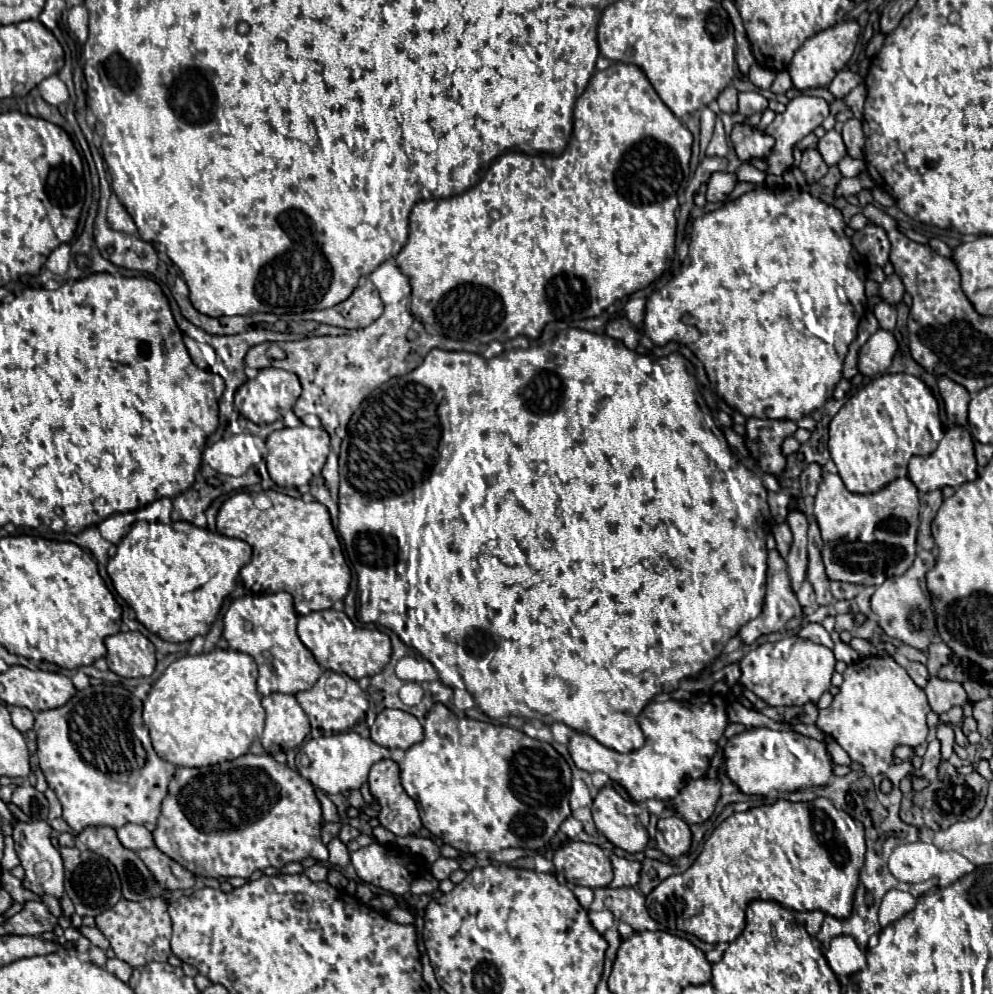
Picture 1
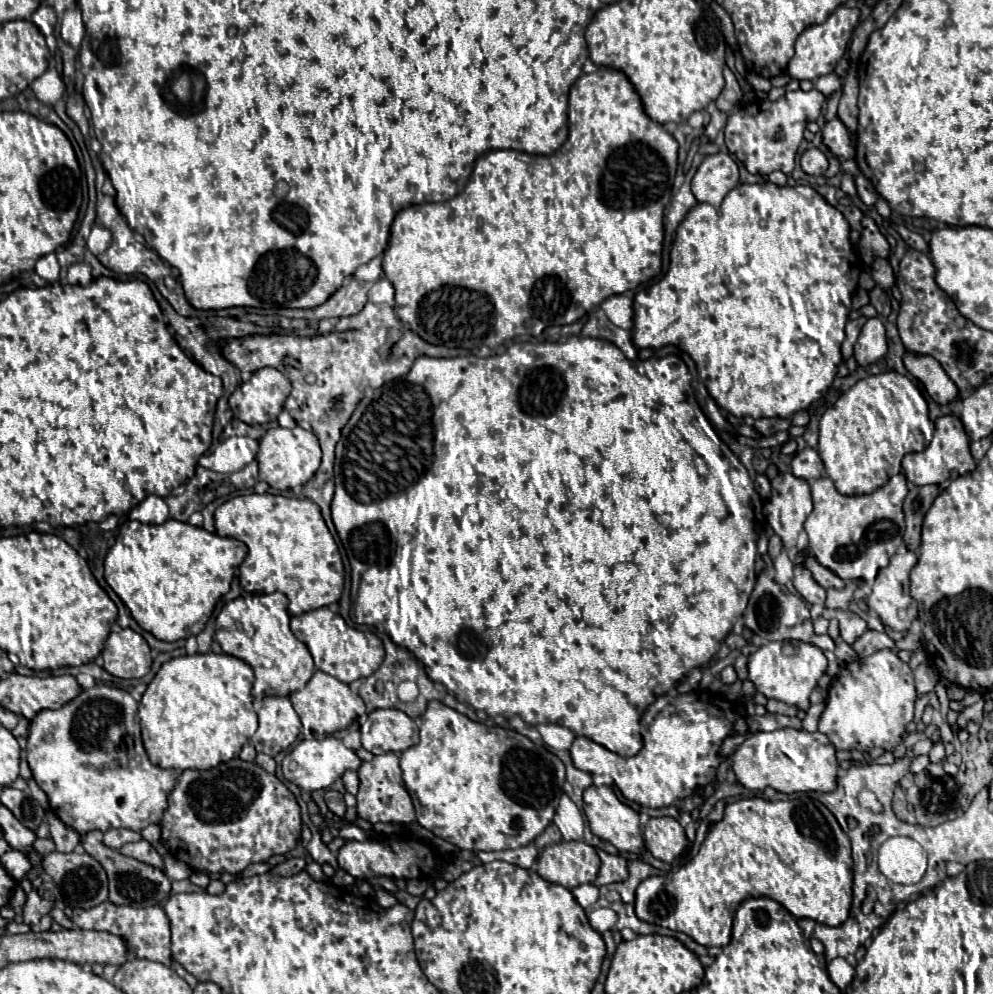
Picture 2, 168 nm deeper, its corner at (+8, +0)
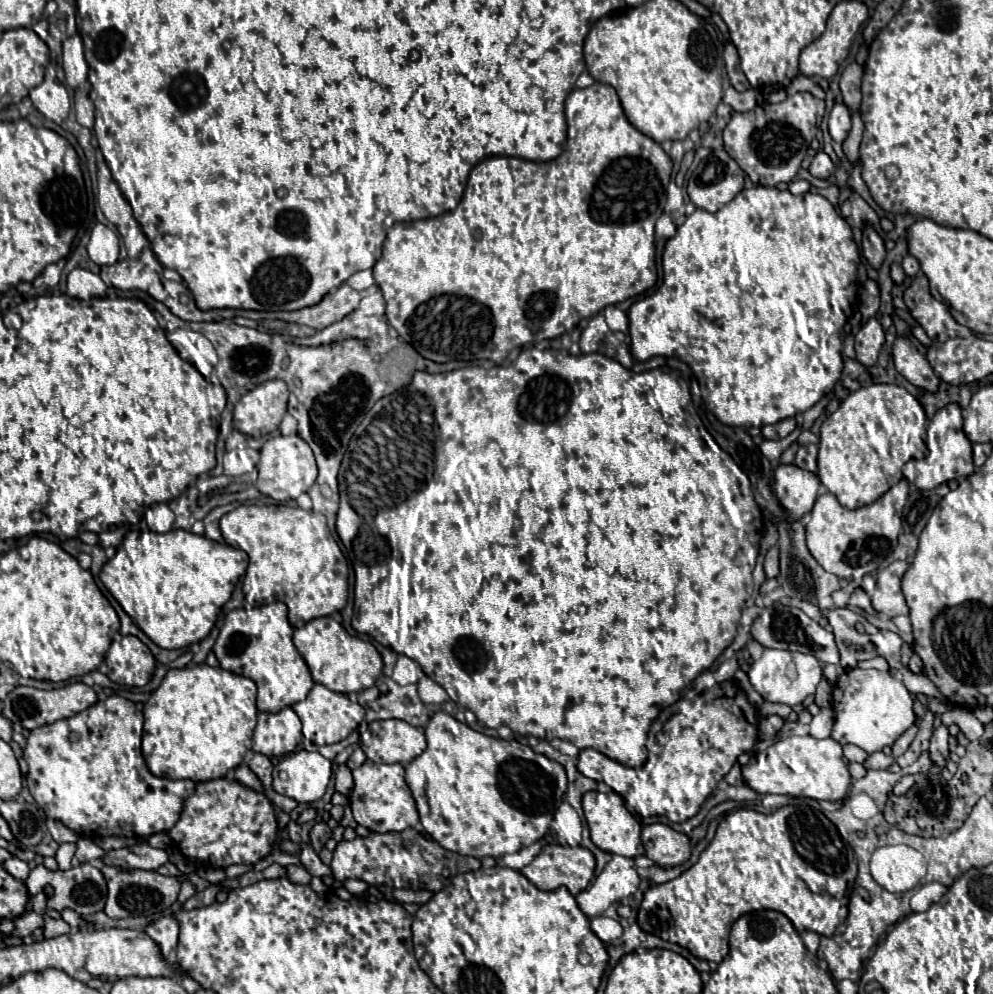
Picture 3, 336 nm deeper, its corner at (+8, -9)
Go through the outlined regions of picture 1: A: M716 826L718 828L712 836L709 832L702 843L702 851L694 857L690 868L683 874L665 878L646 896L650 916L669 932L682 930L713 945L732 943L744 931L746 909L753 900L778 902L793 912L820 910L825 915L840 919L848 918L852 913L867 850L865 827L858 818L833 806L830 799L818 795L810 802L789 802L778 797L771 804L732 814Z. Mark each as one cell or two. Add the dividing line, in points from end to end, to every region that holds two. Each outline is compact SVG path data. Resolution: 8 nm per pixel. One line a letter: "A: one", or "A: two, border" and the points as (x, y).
A: one

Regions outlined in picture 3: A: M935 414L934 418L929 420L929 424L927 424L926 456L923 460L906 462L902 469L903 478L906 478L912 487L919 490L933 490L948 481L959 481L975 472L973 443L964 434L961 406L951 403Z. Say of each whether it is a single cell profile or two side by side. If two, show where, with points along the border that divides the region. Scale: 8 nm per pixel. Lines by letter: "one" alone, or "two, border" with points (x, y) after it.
A: one

